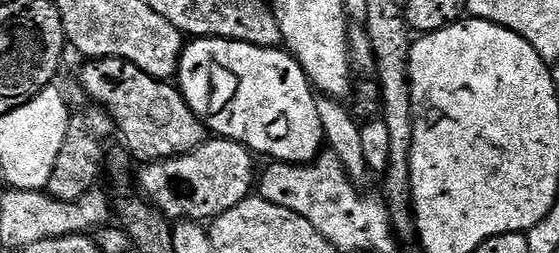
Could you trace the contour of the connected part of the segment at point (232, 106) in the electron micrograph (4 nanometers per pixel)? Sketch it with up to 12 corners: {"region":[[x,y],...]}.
{"region":[[195,37],[177,86],[208,132],[306,165],[325,140],[286,50]]}

